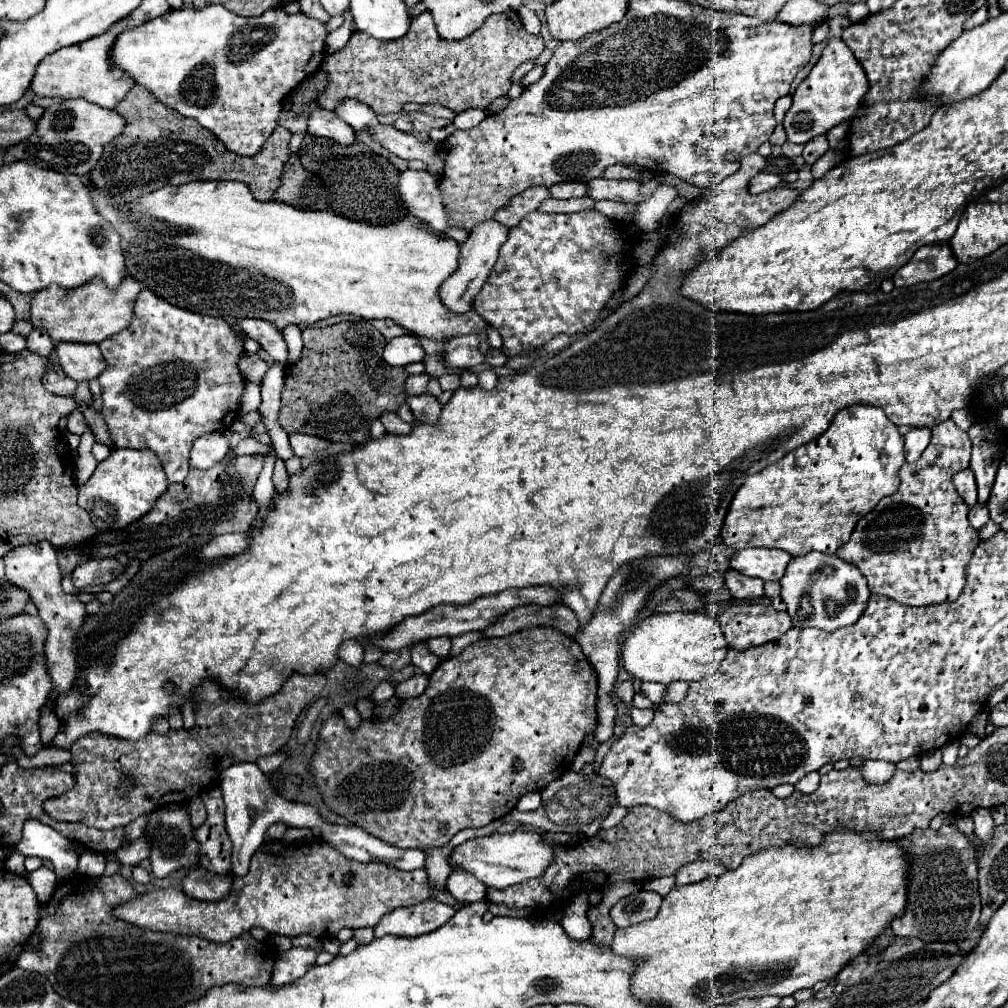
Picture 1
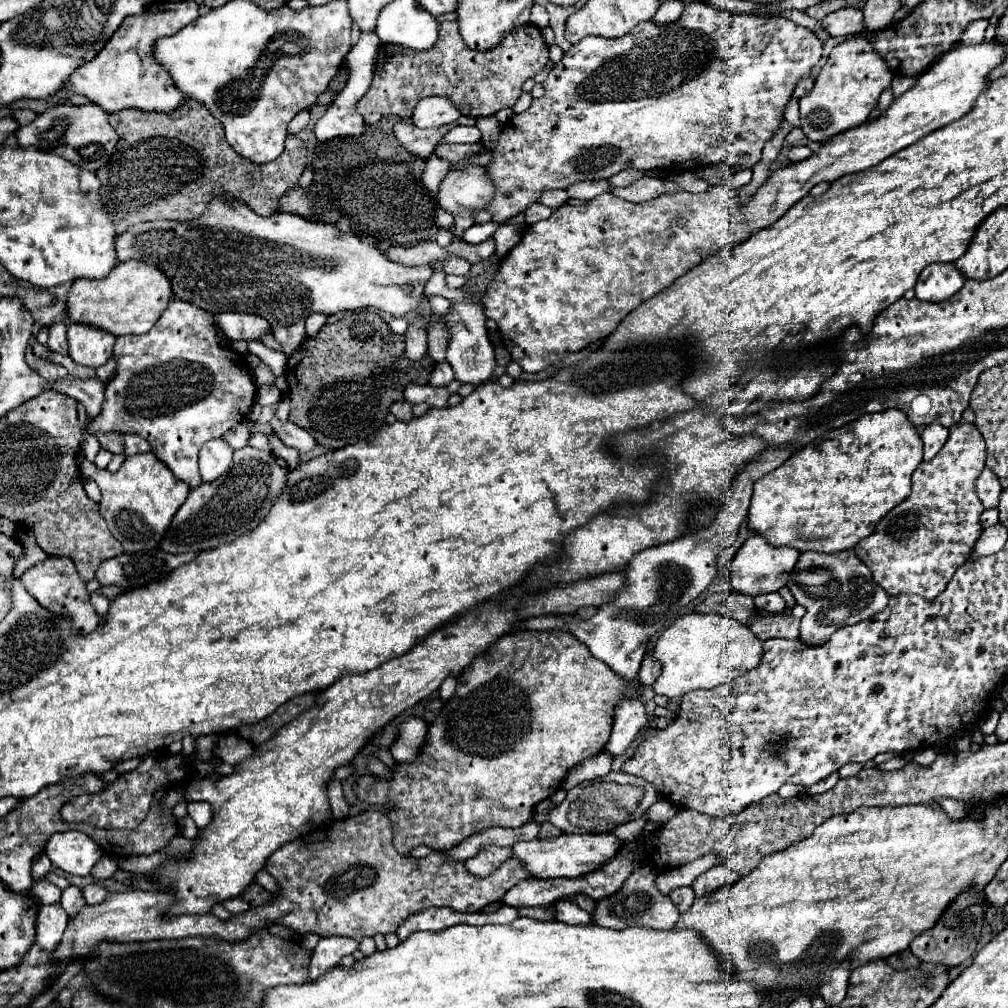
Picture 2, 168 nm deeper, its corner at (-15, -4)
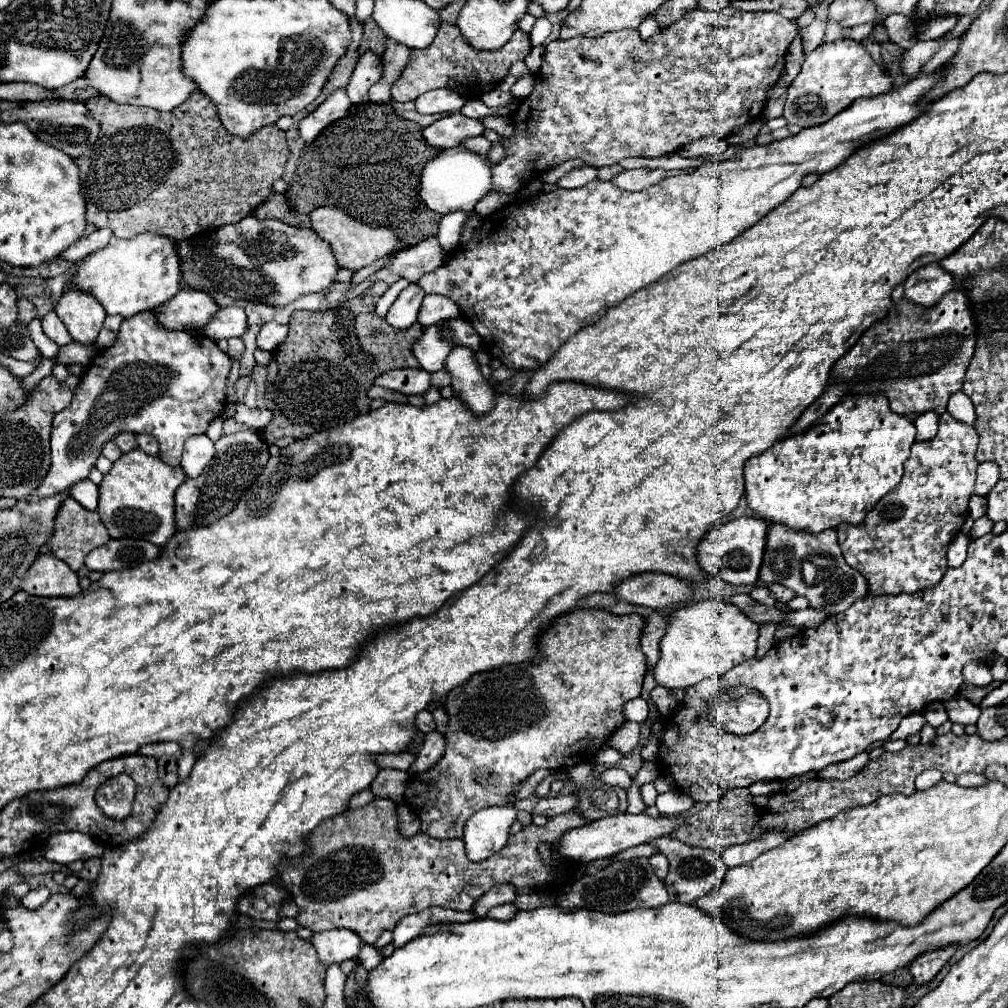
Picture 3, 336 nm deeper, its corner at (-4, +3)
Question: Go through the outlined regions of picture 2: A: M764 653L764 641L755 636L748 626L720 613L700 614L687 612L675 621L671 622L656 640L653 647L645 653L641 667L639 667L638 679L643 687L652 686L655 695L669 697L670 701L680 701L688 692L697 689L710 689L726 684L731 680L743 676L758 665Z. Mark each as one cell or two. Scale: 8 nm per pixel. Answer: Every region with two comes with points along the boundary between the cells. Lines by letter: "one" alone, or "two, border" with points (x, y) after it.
A: two, border (652, 649), (652, 654), (661, 663), (660, 674), (652, 685)

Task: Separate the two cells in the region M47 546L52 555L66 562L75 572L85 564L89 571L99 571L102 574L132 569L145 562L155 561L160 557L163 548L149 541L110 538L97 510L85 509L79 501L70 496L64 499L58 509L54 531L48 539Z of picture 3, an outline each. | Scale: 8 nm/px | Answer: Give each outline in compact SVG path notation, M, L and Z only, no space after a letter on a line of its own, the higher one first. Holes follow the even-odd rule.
M68 496L58 509L54 520L54 531L48 539L47 546L50 548L52 555L66 562L72 570L77 572L85 564L88 553L97 547L106 545L110 539L106 526L100 520L97 510L85 509L79 501Z
M111 538L106 545L88 553L85 565L89 571L99 571L102 574L132 569L158 559L162 548L149 541Z

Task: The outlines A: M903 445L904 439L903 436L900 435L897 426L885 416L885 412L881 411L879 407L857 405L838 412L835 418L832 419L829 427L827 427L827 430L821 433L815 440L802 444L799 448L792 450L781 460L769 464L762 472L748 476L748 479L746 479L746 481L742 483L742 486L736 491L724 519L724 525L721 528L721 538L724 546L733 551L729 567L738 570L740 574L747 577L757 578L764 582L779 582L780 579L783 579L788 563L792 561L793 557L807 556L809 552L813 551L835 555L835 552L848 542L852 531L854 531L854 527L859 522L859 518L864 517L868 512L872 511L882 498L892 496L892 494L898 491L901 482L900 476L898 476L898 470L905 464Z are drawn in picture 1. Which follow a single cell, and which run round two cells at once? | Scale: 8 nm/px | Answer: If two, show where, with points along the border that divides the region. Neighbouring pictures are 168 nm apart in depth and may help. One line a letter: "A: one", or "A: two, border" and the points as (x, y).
A: two, border (733, 551), (742, 550), (745, 547), (775, 547), (784, 549), (793, 556)

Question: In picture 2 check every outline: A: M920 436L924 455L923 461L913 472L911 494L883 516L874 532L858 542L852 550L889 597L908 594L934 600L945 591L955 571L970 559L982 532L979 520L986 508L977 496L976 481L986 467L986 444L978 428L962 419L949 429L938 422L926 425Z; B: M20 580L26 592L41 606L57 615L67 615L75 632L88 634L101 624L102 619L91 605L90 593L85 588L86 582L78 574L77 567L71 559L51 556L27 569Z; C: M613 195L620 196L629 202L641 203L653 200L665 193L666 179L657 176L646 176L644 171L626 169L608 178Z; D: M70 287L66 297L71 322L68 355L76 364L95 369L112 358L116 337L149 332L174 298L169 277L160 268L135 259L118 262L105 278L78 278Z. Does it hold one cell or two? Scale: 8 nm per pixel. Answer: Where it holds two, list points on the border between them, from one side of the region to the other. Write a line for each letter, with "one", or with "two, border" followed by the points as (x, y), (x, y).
A: two, border (948, 429), (948, 436), (942, 446), (933, 457), (923, 461)
B: one
C: two, border (645, 176), (642, 175), (629, 185), (612, 188)
D: two, border (71, 322), (79, 321), (95, 325), (116, 336)

